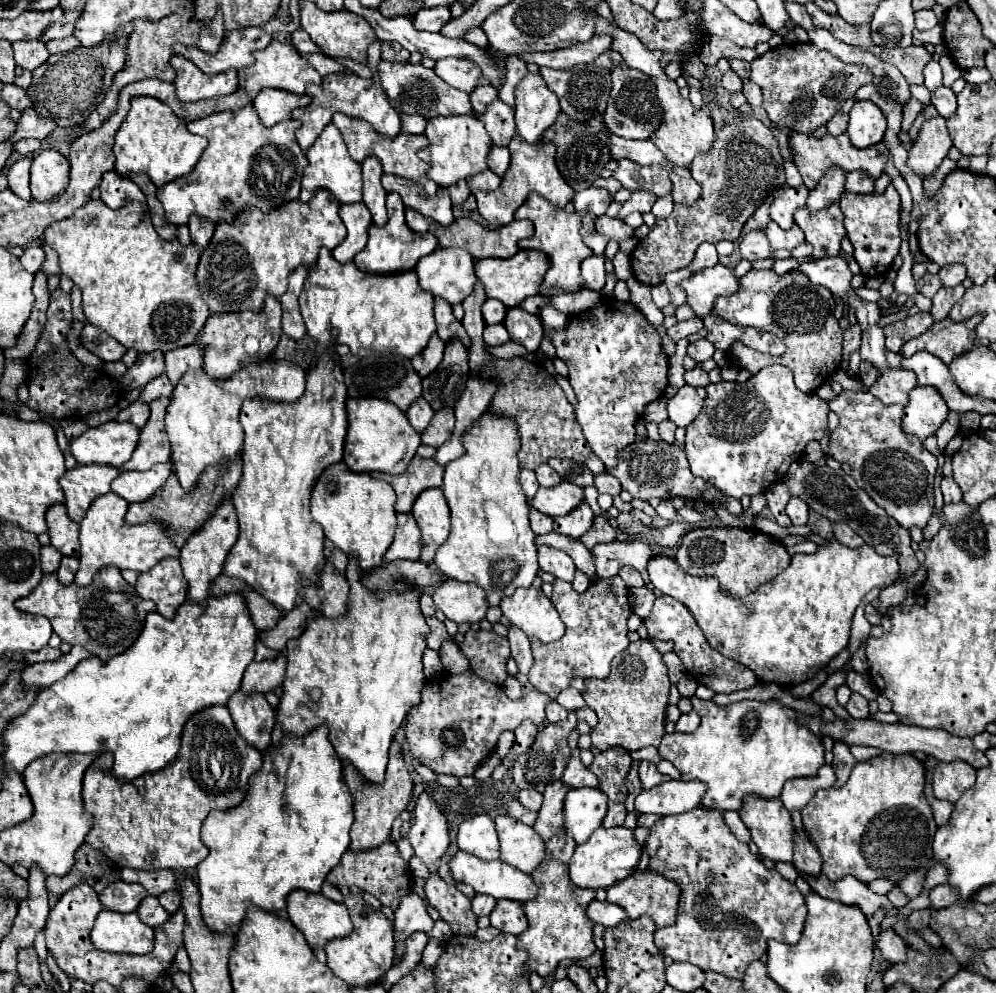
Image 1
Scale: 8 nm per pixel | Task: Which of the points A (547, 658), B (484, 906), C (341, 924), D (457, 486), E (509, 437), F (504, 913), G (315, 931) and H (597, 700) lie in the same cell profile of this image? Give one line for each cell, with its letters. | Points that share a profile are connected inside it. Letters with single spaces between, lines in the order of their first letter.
A
B
C G
D E
F
H

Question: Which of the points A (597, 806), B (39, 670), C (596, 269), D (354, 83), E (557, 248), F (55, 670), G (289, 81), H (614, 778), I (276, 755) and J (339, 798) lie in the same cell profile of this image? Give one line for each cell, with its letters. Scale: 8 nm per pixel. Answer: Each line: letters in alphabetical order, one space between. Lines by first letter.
A
B F
C
D
E
G
H
I J

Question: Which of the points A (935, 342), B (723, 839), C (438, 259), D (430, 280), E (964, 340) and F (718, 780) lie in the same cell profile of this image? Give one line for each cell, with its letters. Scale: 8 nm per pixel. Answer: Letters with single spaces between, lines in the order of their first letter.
A E
B
C D
F

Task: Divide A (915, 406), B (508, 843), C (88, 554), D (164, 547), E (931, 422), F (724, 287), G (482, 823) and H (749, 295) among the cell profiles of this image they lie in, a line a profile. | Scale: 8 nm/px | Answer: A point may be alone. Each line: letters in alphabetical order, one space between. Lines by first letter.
A E
B
C D
F
G
H

